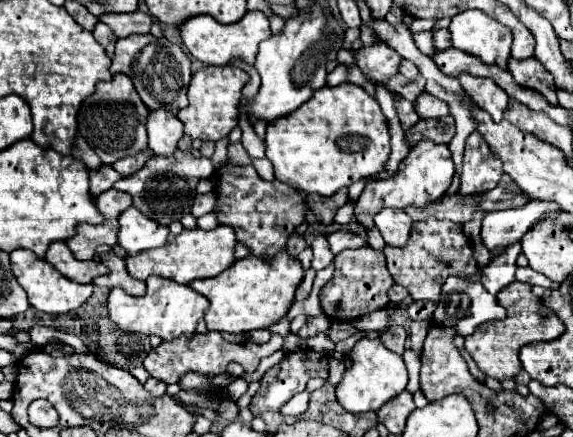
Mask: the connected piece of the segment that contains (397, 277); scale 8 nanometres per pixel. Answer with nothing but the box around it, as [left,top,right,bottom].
[384,218,478,304]

